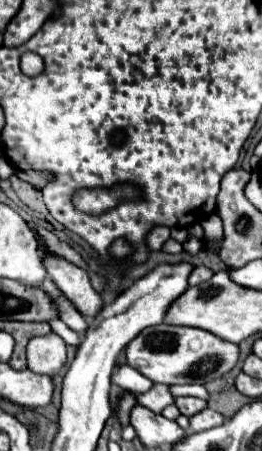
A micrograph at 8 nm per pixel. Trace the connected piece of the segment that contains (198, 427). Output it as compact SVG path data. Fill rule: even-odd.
M203 409L201 413L197 413L193 419L191 419L191 427L189 427L189 433L197 433L197 431L205 431L205 429L211 429L211 427L217 427L225 421L225 417L219 413L219 411L213 411L213 409Z

